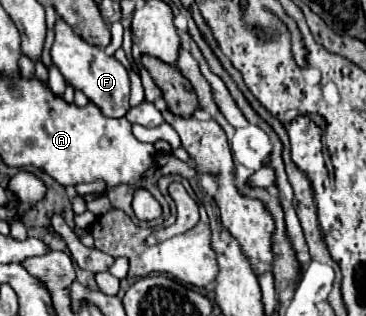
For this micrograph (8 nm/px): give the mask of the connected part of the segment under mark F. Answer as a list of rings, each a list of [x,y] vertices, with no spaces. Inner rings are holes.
[[[63,19],[55,21],[55,43],[51,47],[51,59],[59,67],[63,79],[75,89],[81,89],[89,97],[89,101],[93,101],[103,111],[103,115],[123,117],[127,113],[131,91],[127,69],[97,45],[87,45],[87,41],[83,41],[83,37],[79,37]]]

